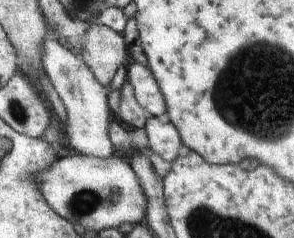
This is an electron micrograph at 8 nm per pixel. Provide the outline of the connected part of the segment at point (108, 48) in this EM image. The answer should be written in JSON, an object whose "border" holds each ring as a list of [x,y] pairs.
{"border":[[[97,20],[91,24],[87,33],[87,45],[81,57],[87,61],[104,86],[112,84],[116,72],[128,62],[130,55],[123,34]]]}

